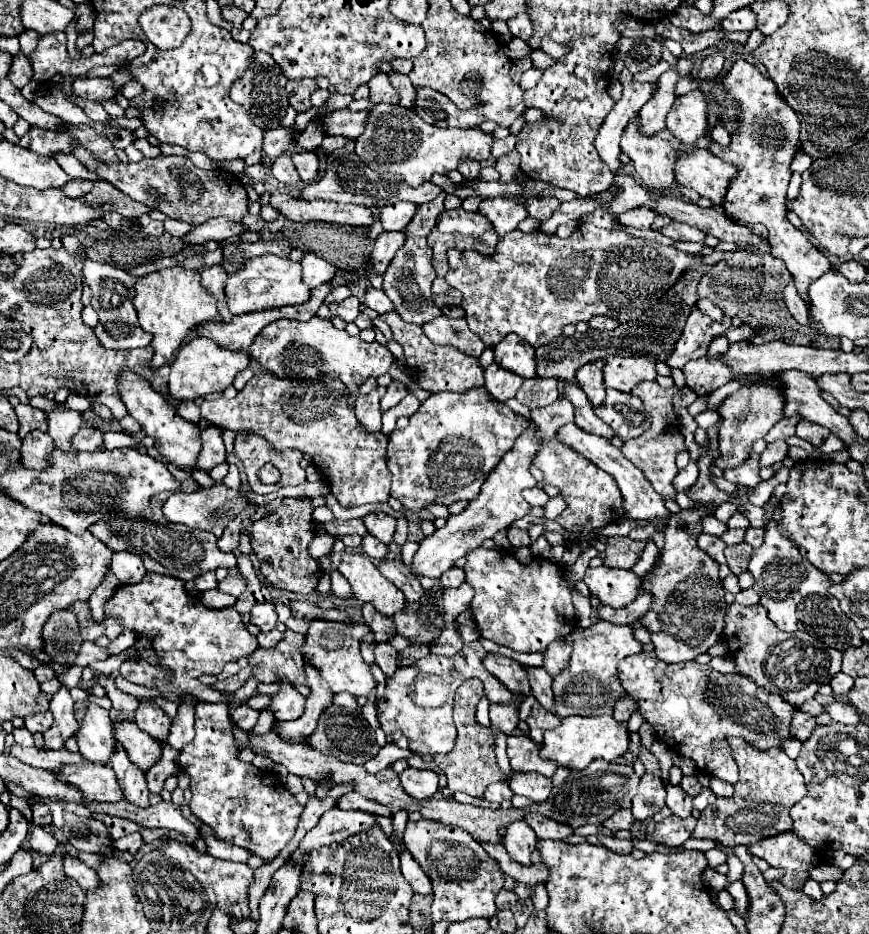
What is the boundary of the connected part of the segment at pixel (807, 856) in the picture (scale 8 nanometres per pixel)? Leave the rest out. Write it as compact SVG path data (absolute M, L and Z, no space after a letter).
M793 831L765 837L757 843L747 845L747 849L765 859L771 867L779 867L785 871L783 885L793 887L797 881L805 883L809 879L809 869L817 867L821 863L817 851L803 843Z

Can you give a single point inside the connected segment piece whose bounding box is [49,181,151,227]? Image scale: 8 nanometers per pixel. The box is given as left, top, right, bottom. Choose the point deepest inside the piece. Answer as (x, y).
(103, 198)

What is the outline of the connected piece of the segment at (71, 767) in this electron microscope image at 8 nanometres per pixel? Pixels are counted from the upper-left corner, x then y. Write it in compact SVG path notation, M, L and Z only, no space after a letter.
M63 763L57 779L77 787L89 801L121 801L123 793L117 783L115 771L107 765L93 763Z

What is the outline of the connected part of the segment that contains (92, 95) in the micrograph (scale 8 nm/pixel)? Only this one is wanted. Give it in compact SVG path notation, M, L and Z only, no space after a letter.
M95 77L95 79L79 79L73 83L73 93L83 99L107 101L115 99L115 89L111 77Z

